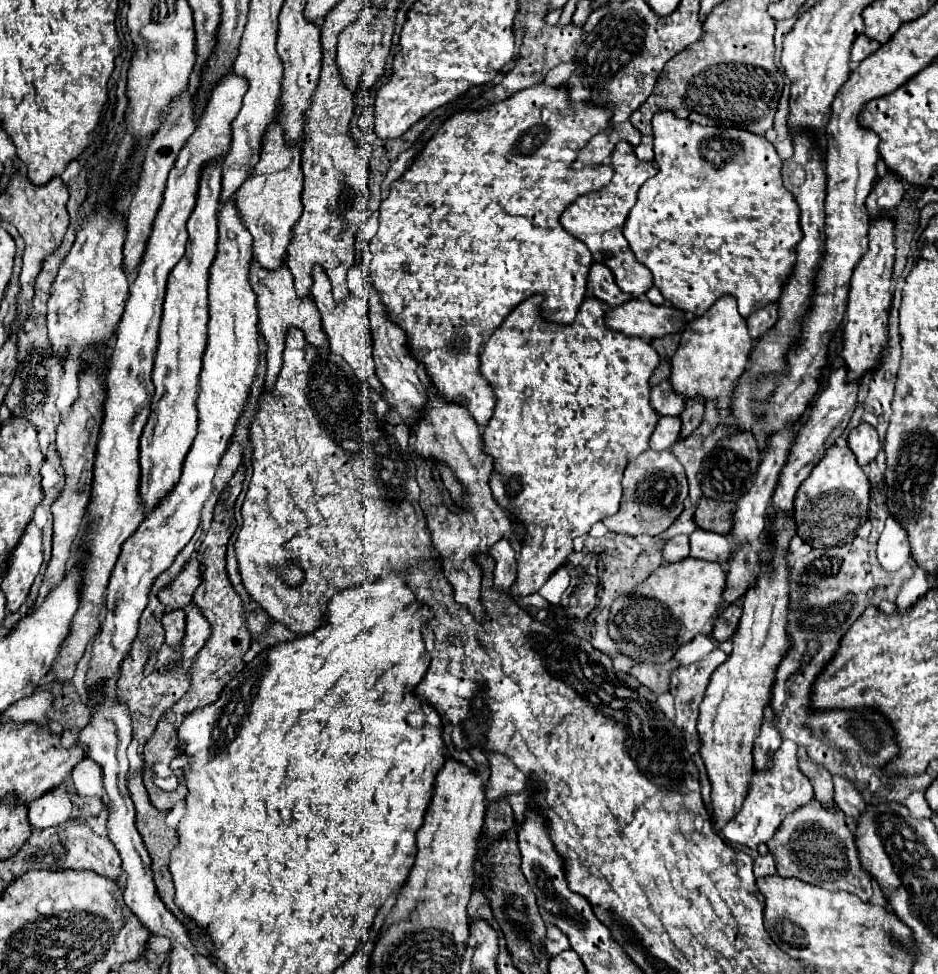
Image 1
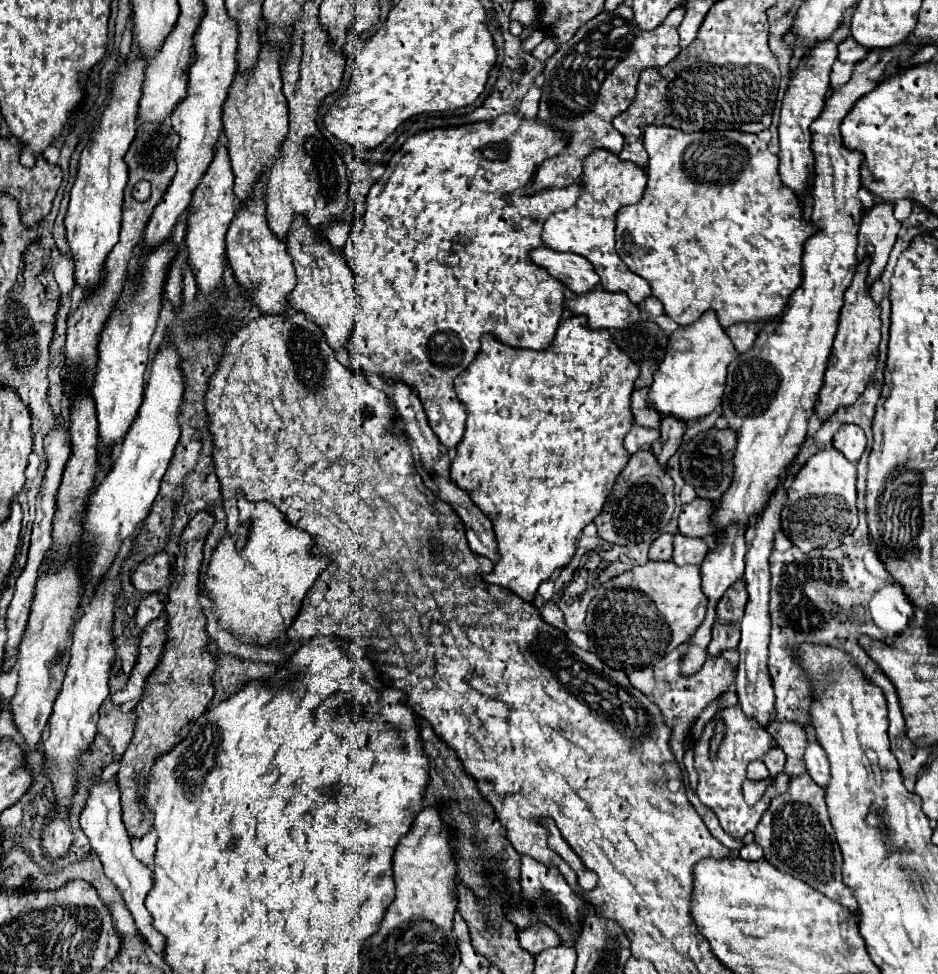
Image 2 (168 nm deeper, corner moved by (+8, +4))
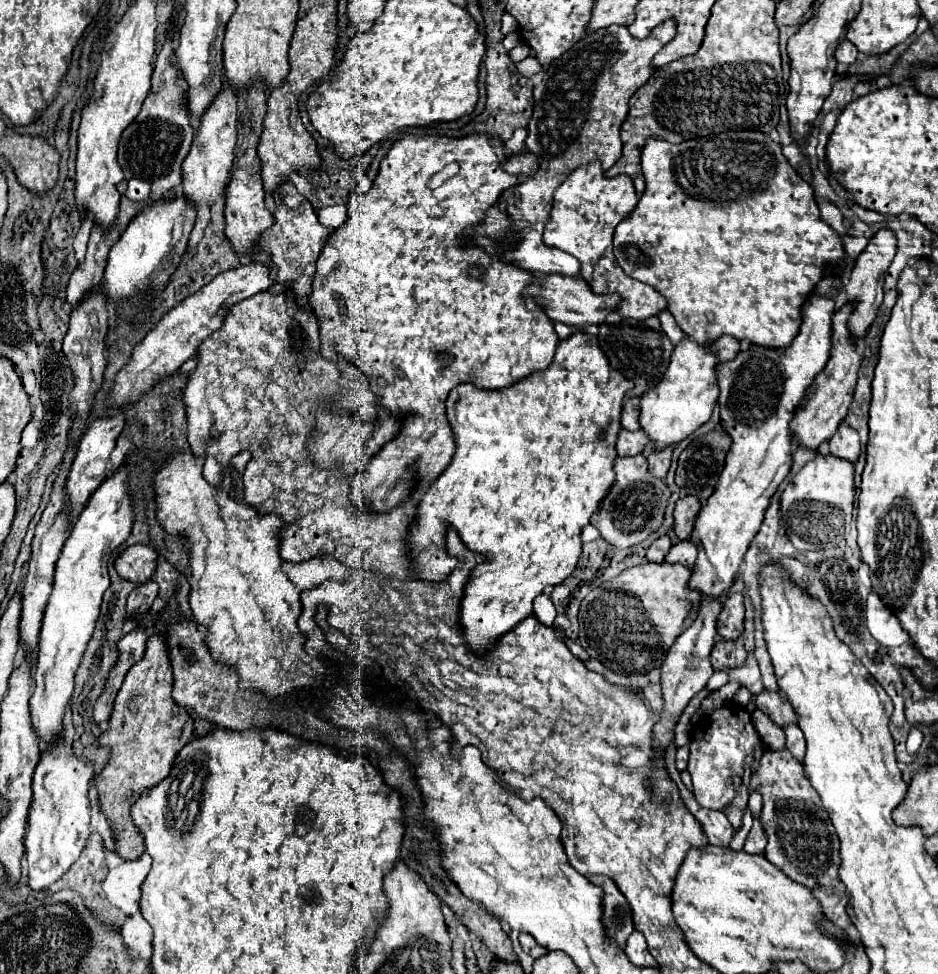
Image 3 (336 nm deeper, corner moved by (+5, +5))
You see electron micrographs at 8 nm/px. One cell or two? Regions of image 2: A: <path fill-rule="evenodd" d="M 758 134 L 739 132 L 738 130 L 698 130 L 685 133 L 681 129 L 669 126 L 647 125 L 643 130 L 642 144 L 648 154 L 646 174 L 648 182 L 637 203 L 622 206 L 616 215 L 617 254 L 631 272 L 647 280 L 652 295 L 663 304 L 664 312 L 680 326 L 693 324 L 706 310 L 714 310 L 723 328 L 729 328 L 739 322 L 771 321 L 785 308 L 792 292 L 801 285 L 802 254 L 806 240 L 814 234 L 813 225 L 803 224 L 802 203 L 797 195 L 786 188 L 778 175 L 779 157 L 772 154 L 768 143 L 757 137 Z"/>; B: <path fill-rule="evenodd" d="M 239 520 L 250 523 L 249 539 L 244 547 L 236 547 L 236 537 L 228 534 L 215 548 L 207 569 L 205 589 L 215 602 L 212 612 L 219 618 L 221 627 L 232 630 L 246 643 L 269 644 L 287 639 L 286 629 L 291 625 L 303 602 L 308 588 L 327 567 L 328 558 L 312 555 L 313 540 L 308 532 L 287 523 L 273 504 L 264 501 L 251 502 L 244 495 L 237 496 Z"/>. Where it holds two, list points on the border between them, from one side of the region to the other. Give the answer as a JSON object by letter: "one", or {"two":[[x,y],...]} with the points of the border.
{"A":"one","B":"one"}

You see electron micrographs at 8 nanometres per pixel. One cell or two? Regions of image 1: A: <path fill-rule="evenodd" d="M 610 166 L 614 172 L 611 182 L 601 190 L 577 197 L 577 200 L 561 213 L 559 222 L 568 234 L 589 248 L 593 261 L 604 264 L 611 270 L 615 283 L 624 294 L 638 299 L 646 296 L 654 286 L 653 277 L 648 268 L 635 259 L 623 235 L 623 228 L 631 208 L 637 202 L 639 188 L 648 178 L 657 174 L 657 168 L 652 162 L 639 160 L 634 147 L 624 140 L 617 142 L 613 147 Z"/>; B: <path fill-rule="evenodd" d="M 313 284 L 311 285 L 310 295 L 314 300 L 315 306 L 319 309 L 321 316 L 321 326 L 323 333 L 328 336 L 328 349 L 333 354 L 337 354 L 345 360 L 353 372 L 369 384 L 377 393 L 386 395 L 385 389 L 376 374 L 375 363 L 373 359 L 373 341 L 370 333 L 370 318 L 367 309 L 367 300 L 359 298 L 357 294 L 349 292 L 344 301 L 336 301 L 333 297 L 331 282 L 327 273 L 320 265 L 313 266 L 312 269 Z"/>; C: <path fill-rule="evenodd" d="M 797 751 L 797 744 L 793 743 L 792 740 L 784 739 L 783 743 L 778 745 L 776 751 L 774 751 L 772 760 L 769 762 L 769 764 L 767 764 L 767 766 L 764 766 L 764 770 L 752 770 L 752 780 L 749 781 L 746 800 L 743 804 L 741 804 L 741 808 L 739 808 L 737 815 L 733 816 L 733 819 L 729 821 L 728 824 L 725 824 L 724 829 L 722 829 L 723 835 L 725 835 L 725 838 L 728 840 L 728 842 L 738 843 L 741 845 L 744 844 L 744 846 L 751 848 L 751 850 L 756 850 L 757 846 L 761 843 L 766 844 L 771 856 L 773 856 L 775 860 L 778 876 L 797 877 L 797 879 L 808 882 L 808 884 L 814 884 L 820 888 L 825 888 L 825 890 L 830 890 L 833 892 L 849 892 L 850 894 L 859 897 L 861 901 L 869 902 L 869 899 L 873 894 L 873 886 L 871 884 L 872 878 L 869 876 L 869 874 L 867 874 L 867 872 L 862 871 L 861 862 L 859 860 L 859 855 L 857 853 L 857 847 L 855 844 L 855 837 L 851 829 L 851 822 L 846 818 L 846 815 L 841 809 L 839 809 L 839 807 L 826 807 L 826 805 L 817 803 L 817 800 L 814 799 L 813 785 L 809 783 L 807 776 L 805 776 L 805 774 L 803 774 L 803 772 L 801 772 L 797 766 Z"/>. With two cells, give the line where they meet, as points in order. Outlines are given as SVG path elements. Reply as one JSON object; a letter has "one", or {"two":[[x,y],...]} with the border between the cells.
{"A":"one","B":"one","C":{"two":[[814,799],[791,811],[780,822],[775,833],[765,843]]}}

